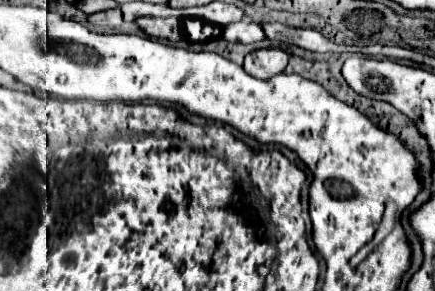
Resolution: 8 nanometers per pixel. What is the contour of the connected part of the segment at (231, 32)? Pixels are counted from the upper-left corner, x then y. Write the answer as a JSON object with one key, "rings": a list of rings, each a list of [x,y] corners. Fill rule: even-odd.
{"rings":[[[234,21],[234,23],[228,23],[224,29],[222,29],[222,37],[226,41],[234,41],[234,43],[258,43],[264,39],[264,31],[258,23],[252,23],[252,21]]]}

